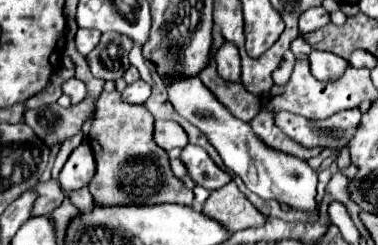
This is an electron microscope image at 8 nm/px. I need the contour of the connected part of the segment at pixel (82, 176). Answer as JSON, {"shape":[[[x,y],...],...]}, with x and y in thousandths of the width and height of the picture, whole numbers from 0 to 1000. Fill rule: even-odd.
{"shape":[[[214,588],[188,620],[183,653],[172,661],[172,678],[156,710],[156,751],[177,784],[209,776],[220,759],[235,759],[241,710],[251,710],[251,645],[241,629],[241,596]]]}

